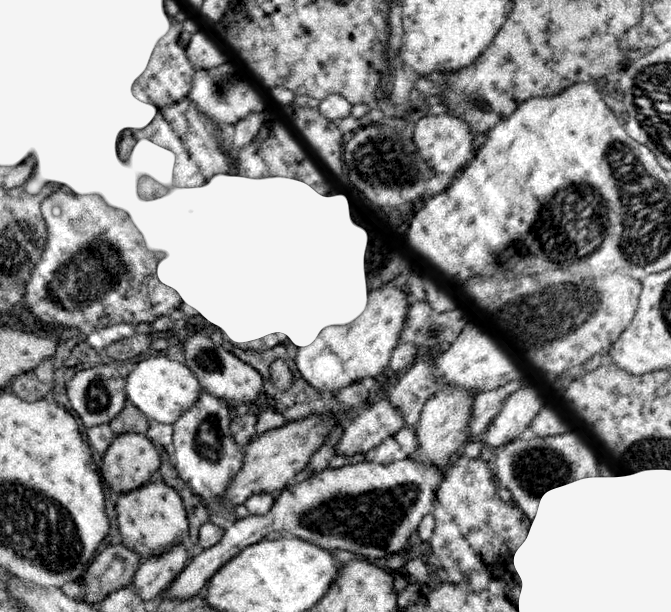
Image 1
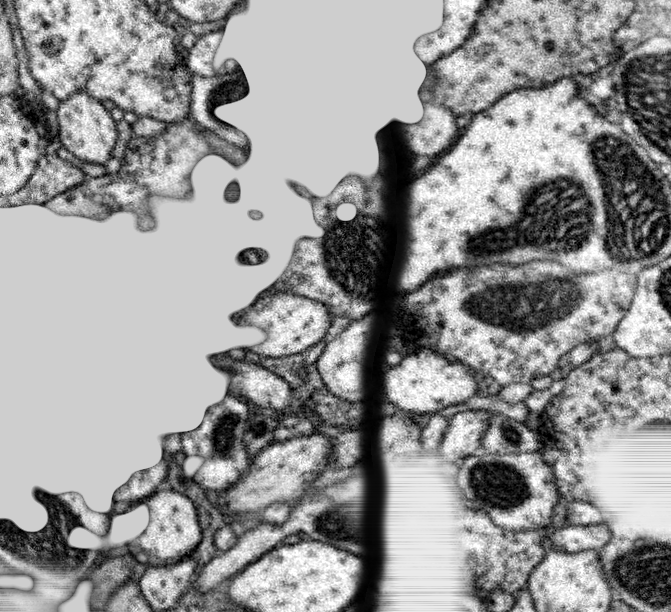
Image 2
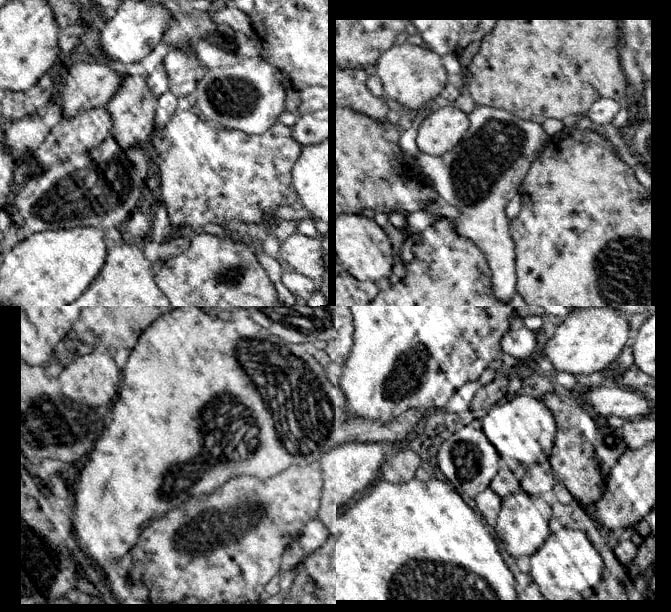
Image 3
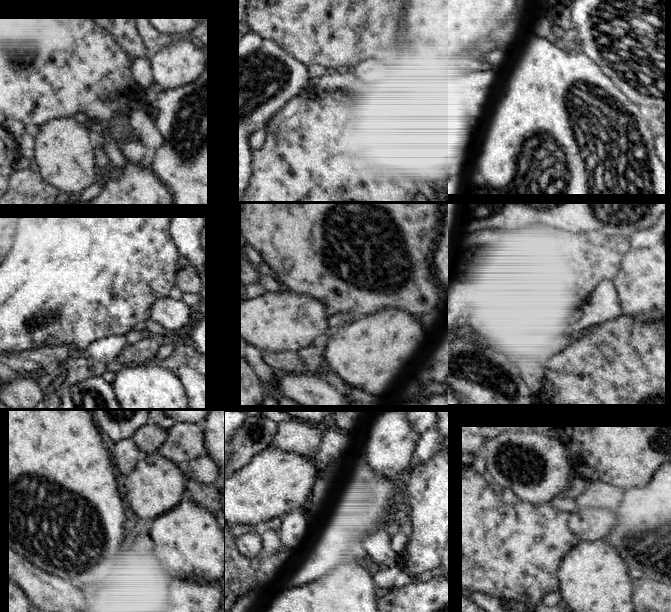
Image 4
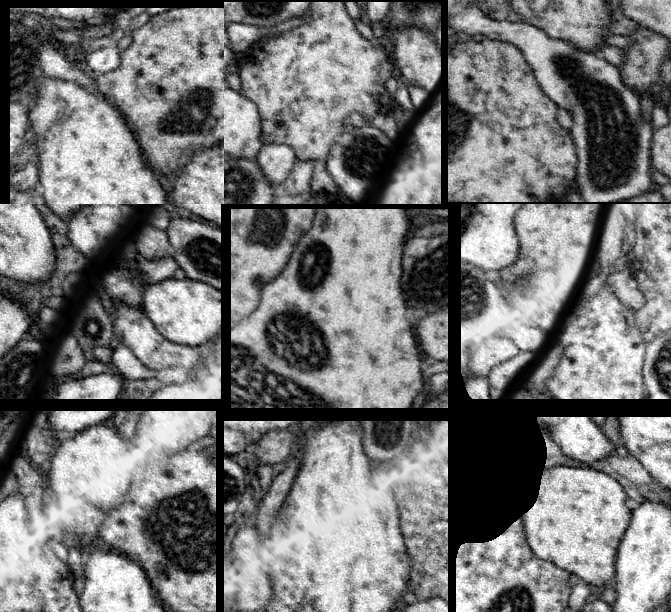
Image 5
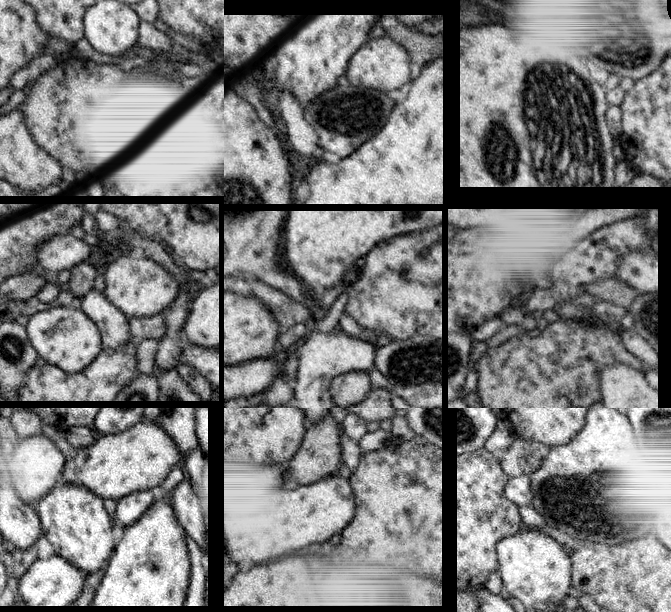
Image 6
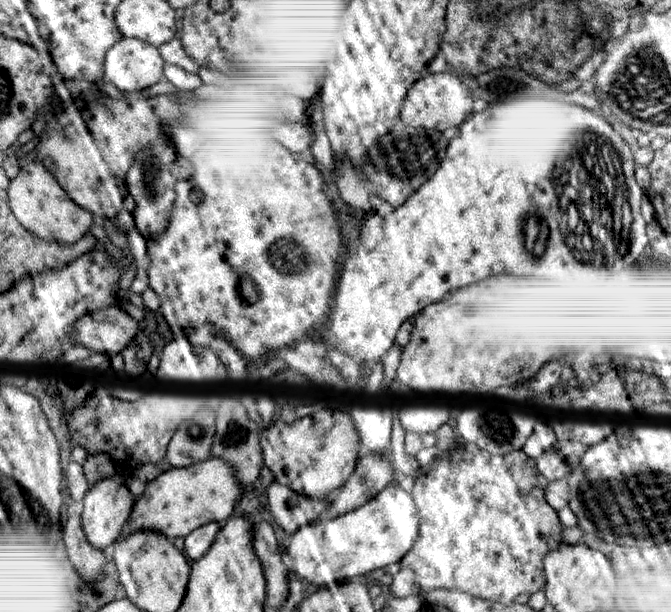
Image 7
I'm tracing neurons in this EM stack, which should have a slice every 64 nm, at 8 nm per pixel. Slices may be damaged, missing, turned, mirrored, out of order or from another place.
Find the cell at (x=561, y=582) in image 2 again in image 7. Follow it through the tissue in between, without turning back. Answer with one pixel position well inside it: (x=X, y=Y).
(x=581, y=583)

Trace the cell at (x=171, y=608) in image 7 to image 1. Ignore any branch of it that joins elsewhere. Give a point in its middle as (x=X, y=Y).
(x=151, y=520)

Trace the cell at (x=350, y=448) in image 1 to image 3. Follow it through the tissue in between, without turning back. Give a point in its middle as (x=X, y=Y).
(x=92, y=84)

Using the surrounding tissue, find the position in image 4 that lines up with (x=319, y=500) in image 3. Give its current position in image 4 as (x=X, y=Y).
(x=619, y=269)

